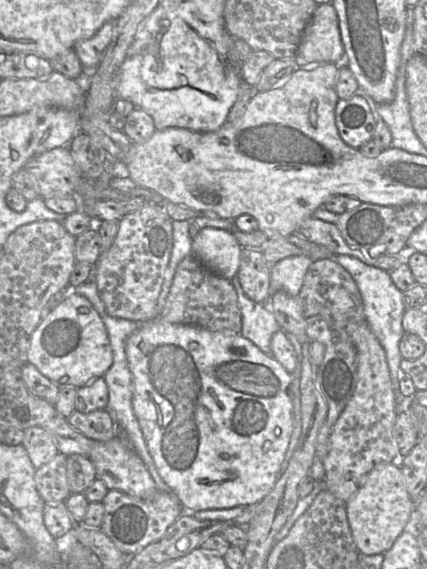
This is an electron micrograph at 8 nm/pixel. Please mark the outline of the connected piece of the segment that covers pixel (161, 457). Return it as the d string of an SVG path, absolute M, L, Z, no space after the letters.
M160 318L144 322L127 339L125 353L132 375L132 407L141 428L148 451L163 481L171 488L185 509L197 512L212 509L228 509L260 502L274 487L293 431L292 401L289 396L291 373L270 354L262 352L240 333L213 331L184 324L172 324Z

